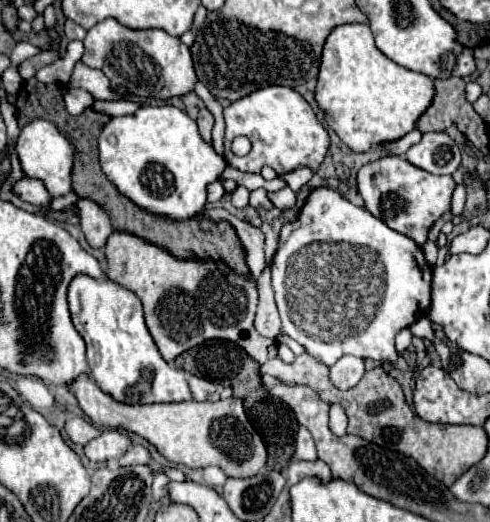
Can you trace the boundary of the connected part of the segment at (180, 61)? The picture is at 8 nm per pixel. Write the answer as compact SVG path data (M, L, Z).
M106 19L96 23L84 39L84 55L82 55L82 63L86 63L88 67L100 69L108 79L110 79L110 87L126 87L128 97L136 97L142 101L170 101L172 97L184 97L188 93L194 91L196 85L196 73L194 73L194 65L192 65L192 57L190 57L190 49L178 39L168 35L162 29L146 29L146 31L132 31L124 25L120 25L116 19Z

